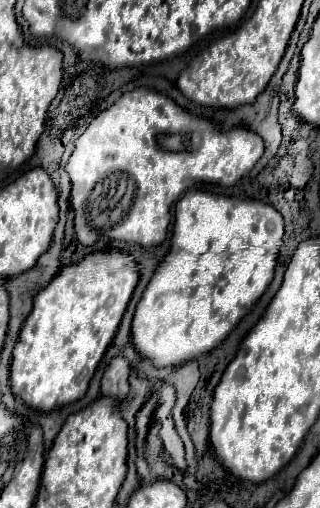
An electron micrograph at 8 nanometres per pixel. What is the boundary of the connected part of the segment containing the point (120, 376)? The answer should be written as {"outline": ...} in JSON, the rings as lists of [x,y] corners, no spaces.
{"outline":[[[114,357],[102,377],[102,395],[110,395],[122,401],[130,391],[128,377],[130,377],[130,361],[126,357]]]}

